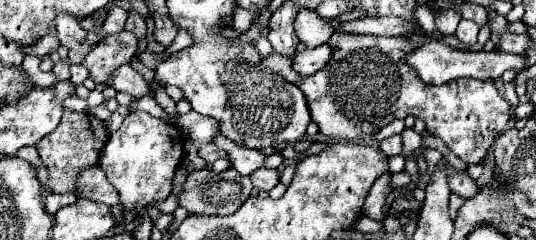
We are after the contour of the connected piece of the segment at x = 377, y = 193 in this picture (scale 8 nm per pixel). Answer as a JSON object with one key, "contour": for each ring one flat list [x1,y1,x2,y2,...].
{"contour":[[385,173,379,177,370,189,365,201,365,214,378,222,384,218,382,209,385,205,387,195,391,191,389,184,391,173]]}

